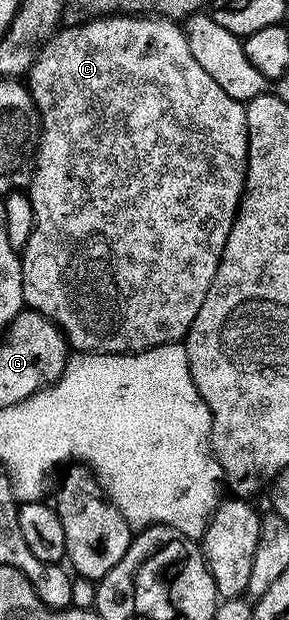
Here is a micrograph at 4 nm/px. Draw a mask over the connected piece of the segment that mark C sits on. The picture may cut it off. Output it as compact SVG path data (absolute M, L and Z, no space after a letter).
M93 16L90 22L81 22L78 26L58 29L53 37L37 51L37 59L31 64L27 75L27 89L33 97L34 111L41 113L41 151L37 154L37 171L33 174L33 183L29 186L29 206L33 209L33 227L29 230L29 239L25 242L25 250L20 251L21 279L23 280L23 303L28 309L39 312L50 318L58 330L65 335L65 341L74 351L87 354L137 354L140 350L150 350L153 346L162 346L168 342L181 342L185 333L191 328L207 292L211 288L211 280L215 276L215 268L221 259L223 248L227 244L227 236L231 230L233 217L237 215L237 206L241 202L241 191L245 189L245 157L249 147L249 133L245 127L245 106L236 102L191 56L191 48L185 39L184 29L176 21L156 16Z

